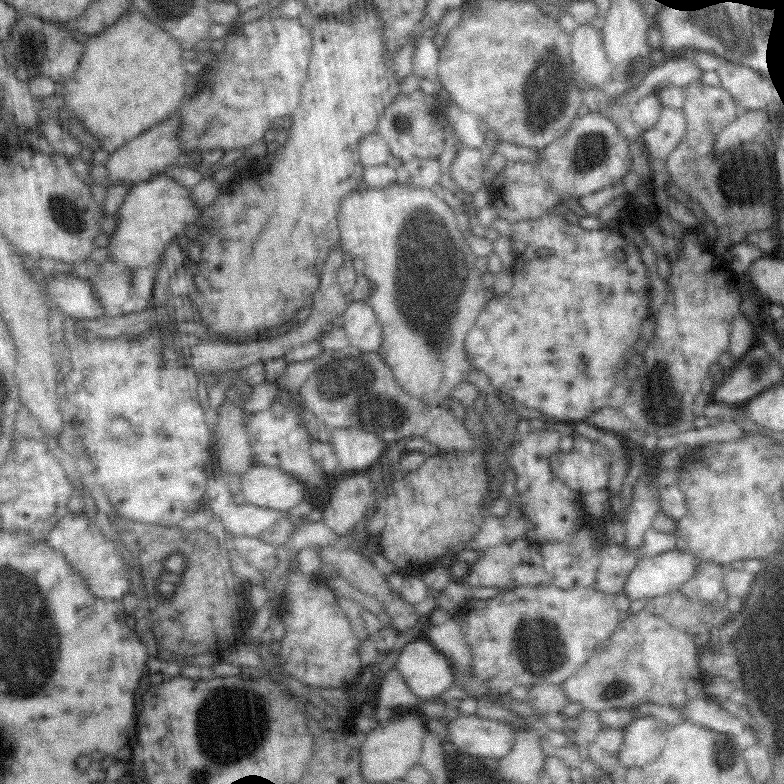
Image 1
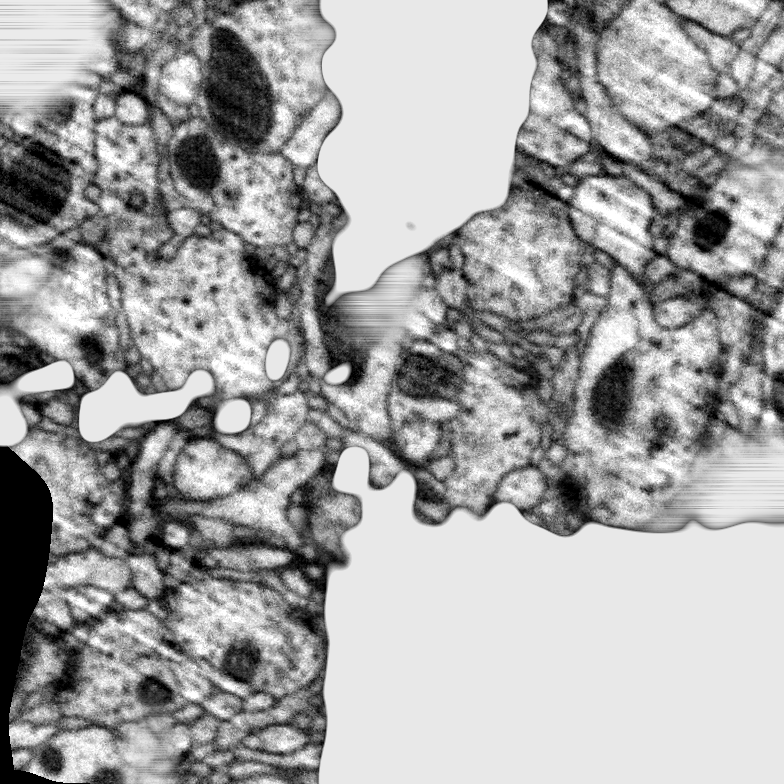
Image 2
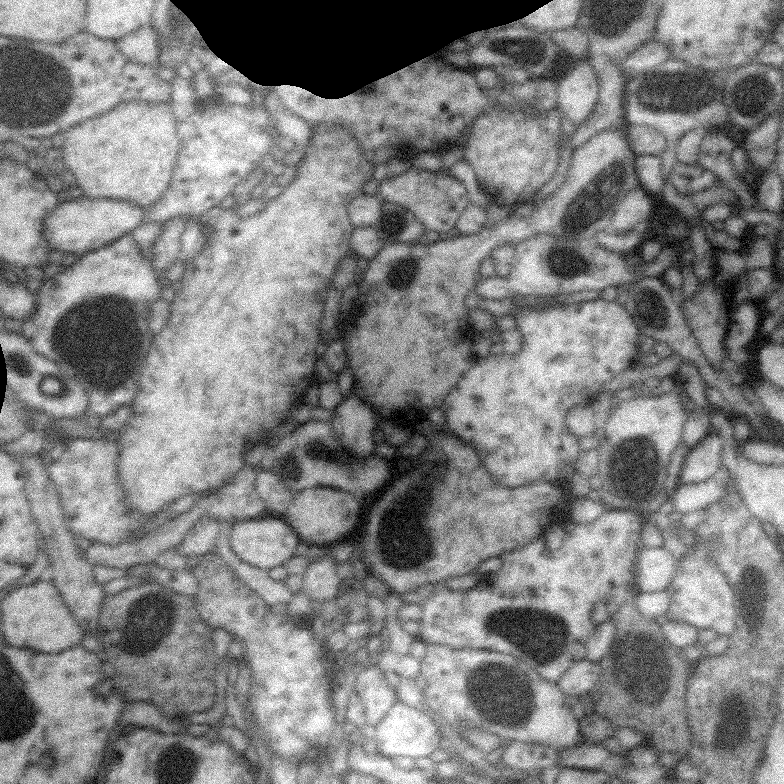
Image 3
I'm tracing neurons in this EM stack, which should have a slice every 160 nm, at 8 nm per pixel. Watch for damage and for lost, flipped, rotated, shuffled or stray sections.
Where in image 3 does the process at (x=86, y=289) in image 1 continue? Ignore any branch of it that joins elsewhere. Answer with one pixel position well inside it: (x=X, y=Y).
(x=17, y=304)

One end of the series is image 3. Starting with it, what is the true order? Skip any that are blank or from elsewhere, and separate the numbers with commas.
3, 1, 2

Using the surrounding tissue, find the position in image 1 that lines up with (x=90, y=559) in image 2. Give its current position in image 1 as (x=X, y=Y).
(x=693, y=559)

